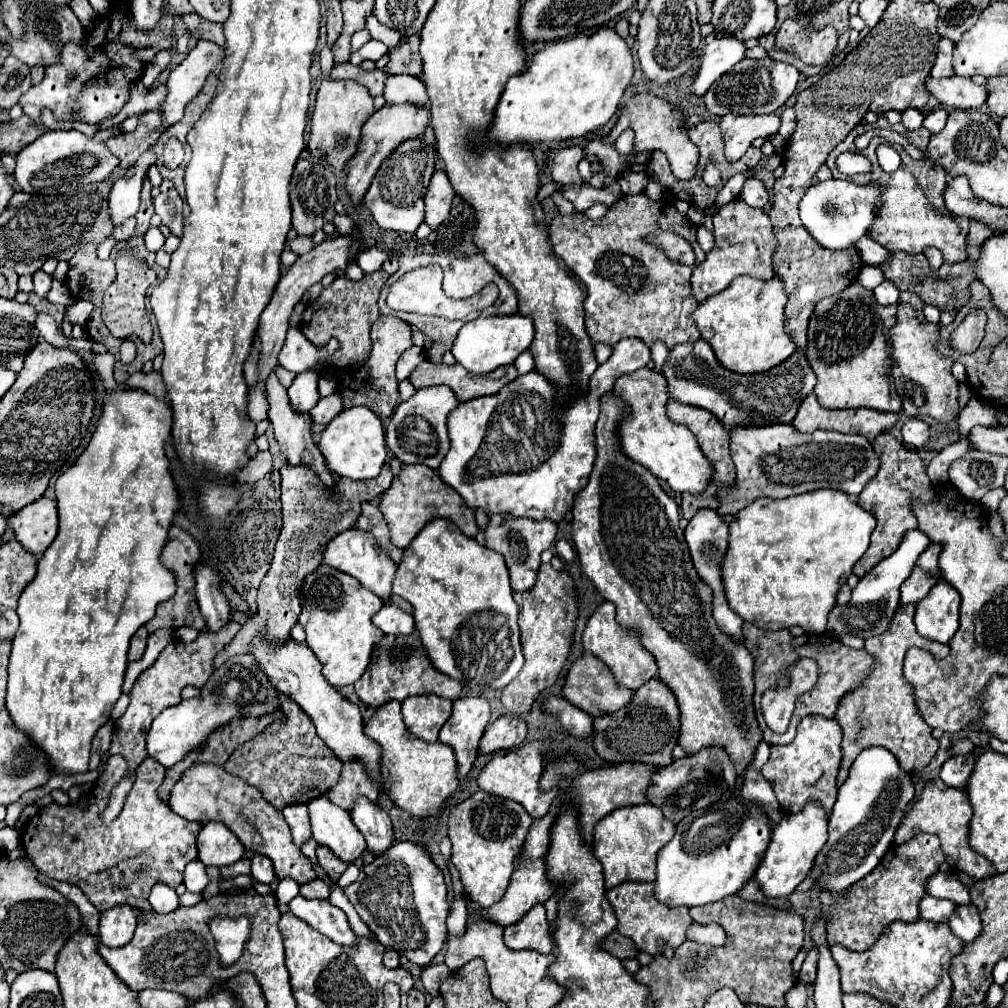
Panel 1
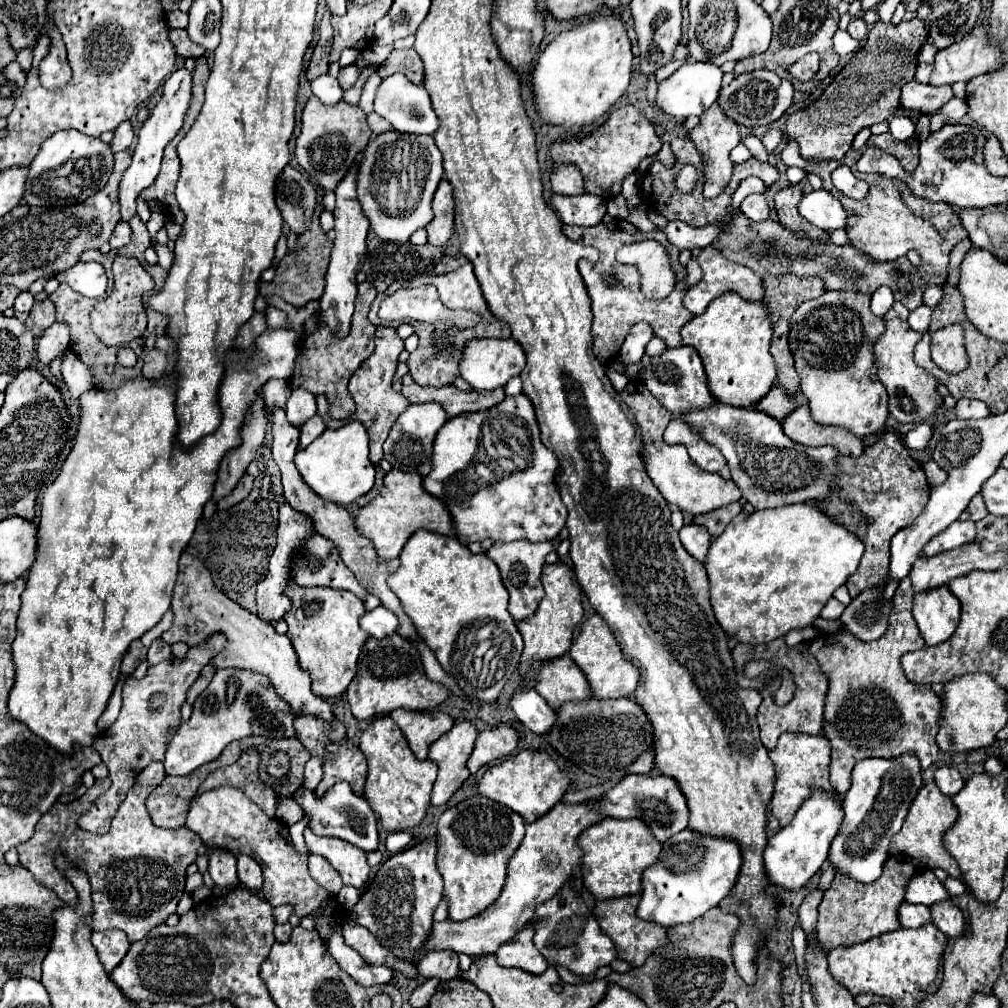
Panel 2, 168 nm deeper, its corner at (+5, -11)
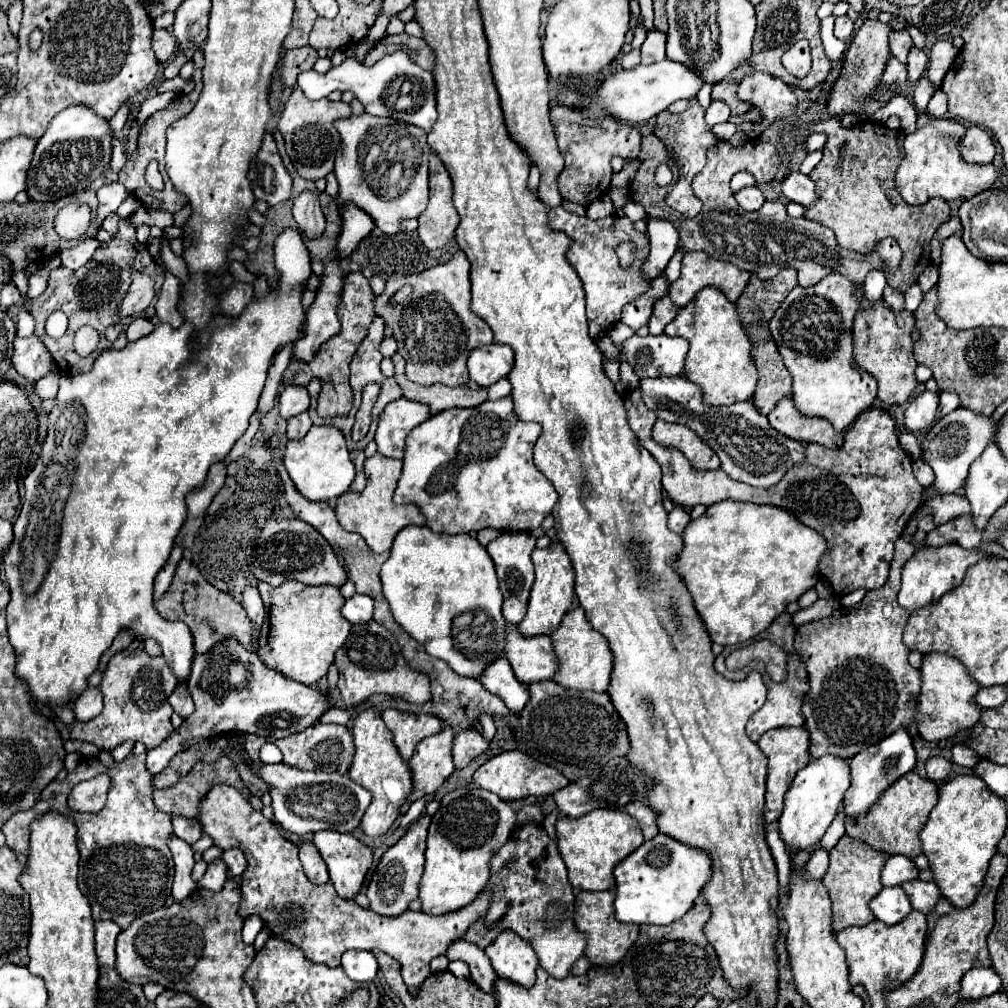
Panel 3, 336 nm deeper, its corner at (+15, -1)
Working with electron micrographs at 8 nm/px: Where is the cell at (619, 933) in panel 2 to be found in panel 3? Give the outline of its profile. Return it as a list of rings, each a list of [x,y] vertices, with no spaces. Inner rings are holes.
[[[613,890],[607,892],[579,892],[575,898],[575,924],[579,930],[587,934],[589,946],[585,950],[585,956],[595,966],[611,966],[619,962],[625,952],[635,944],[639,938],[639,926],[637,924],[621,924],[613,916]]]

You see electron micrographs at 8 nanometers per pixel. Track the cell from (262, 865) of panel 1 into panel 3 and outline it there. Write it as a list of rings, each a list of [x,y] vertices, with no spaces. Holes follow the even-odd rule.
[[[229,848],[223,852],[223,860],[229,868],[229,874],[231,876],[241,876],[247,868],[247,860],[245,860],[245,854],[239,850],[239,848]]]

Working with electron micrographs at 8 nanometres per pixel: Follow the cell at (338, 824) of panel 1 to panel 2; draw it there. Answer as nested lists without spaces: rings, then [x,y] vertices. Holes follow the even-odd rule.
[[[305,828],[305,844],[311,854],[321,854],[331,862],[331,866],[341,874],[343,884],[363,888],[371,868],[361,848],[355,848],[353,844],[337,838],[319,838],[309,828]]]

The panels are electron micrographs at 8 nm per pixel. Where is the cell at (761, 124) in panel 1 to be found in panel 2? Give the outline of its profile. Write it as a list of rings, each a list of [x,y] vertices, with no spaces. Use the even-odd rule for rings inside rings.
[[[715,102],[715,106],[707,108],[701,114],[699,126],[695,126],[693,130],[689,130],[687,136],[691,138],[691,142],[695,144],[695,148],[699,150],[699,154],[703,154],[703,162],[705,162],[703,195],[710,197],[718,196],[728,185],[731,172],[733,172],[733,162],[729,160],[729,154],[741,142],[741,134],[739,134],[737,124],[731,122],[731,118],[727,118],[719,110],[719,104]]]

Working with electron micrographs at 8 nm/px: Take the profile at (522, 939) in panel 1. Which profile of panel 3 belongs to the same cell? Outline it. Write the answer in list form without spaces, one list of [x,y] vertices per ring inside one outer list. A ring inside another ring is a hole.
[[[503,930],[487,948],[495,972],[521,986],[533,986],[535,968],[539,964],[529,942],[521,940],[513,930]]]

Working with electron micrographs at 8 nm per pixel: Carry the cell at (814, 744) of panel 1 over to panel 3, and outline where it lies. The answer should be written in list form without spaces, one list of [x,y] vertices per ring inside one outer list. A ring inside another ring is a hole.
[[[799,726],[799,728],[775,728],[765,732],[765,736],[761,736],[761,740],[757,742],[757,746],[763,750],[763,754],[769,758],[769,770],[767,770],[767,794],[765,794],[765,820],[767,822],[775,822],[781,816],[783,810],[783,796],[789,790],[789,784],[793,780],[793,776],[805,768],[811,760],[809,754],[809,732]]]

